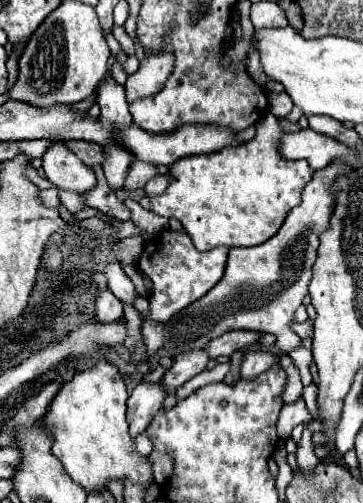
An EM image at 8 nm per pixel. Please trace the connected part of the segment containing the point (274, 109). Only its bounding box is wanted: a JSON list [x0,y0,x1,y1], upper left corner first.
[269,91,293,117]

